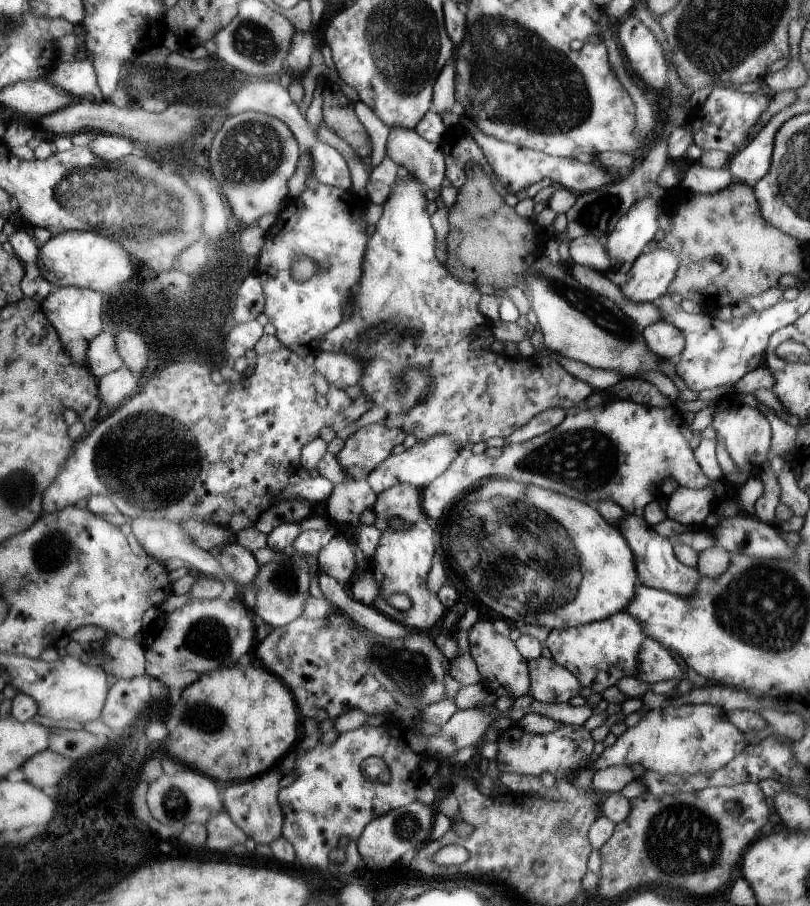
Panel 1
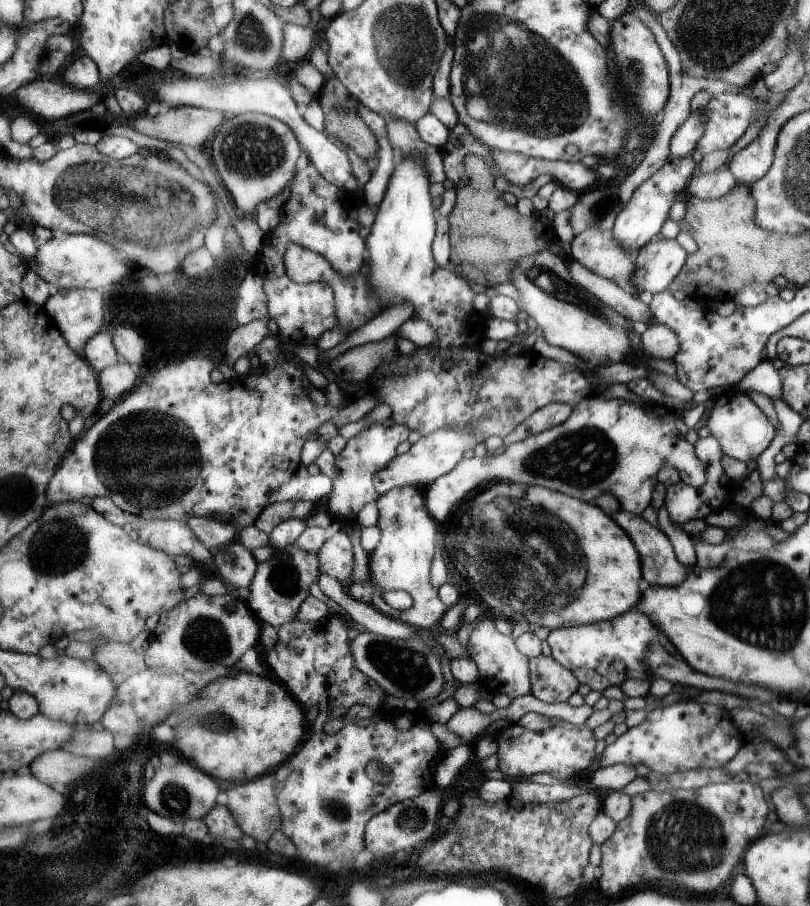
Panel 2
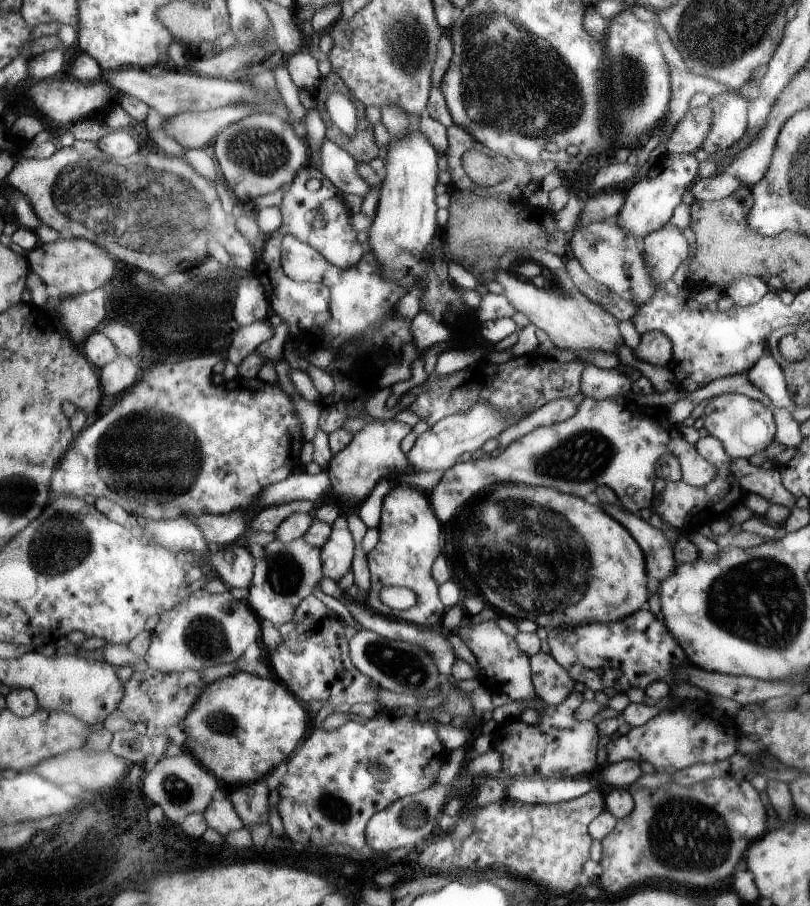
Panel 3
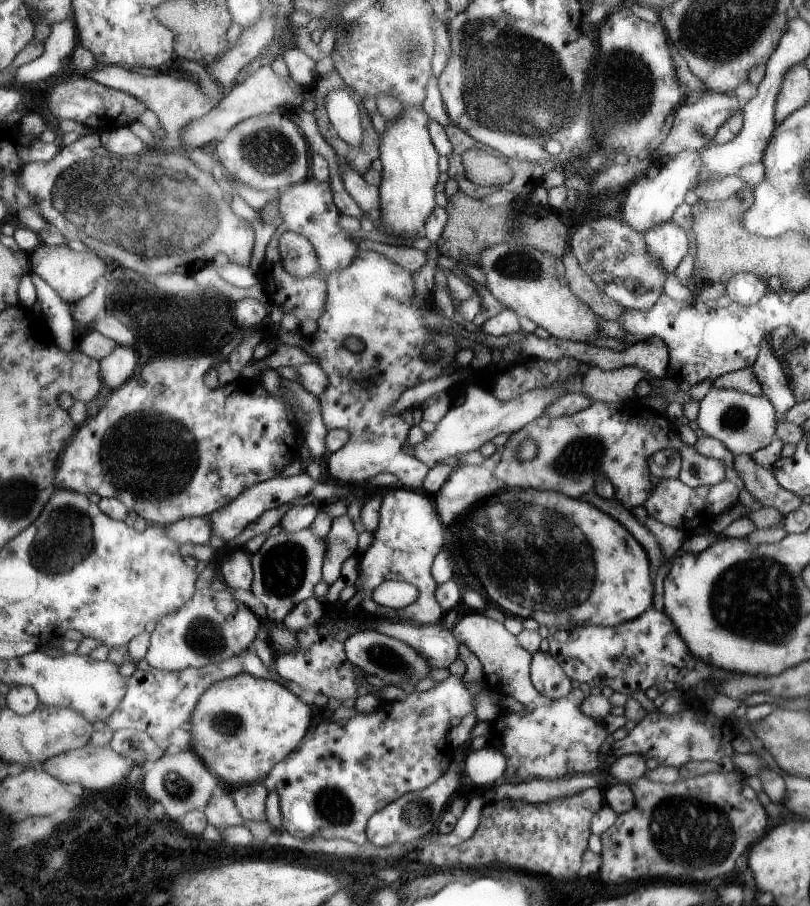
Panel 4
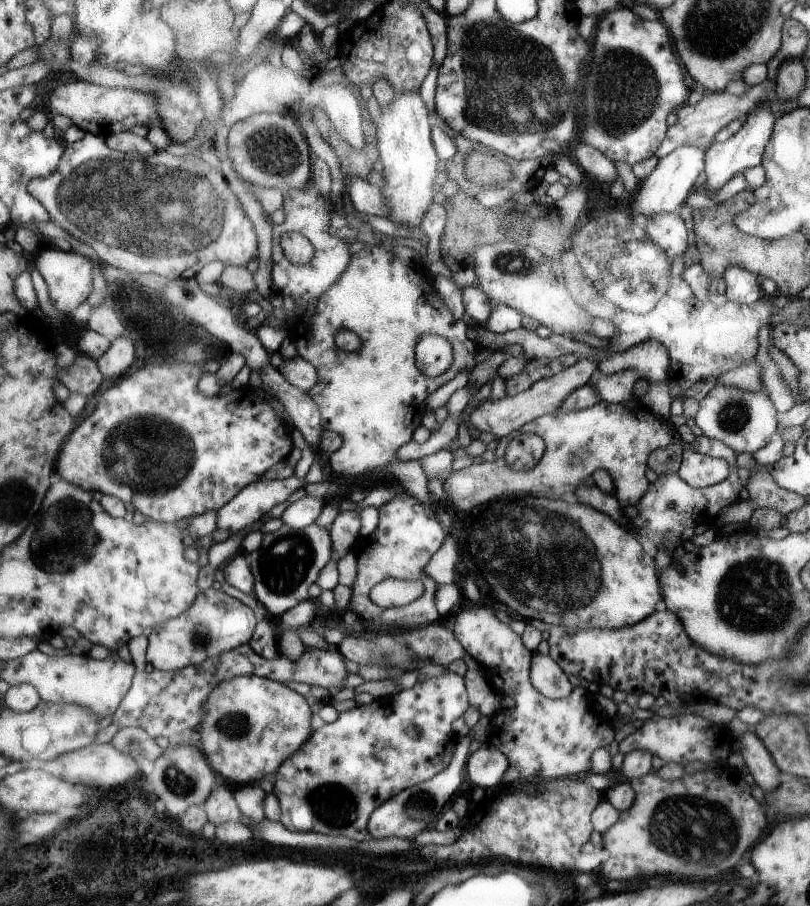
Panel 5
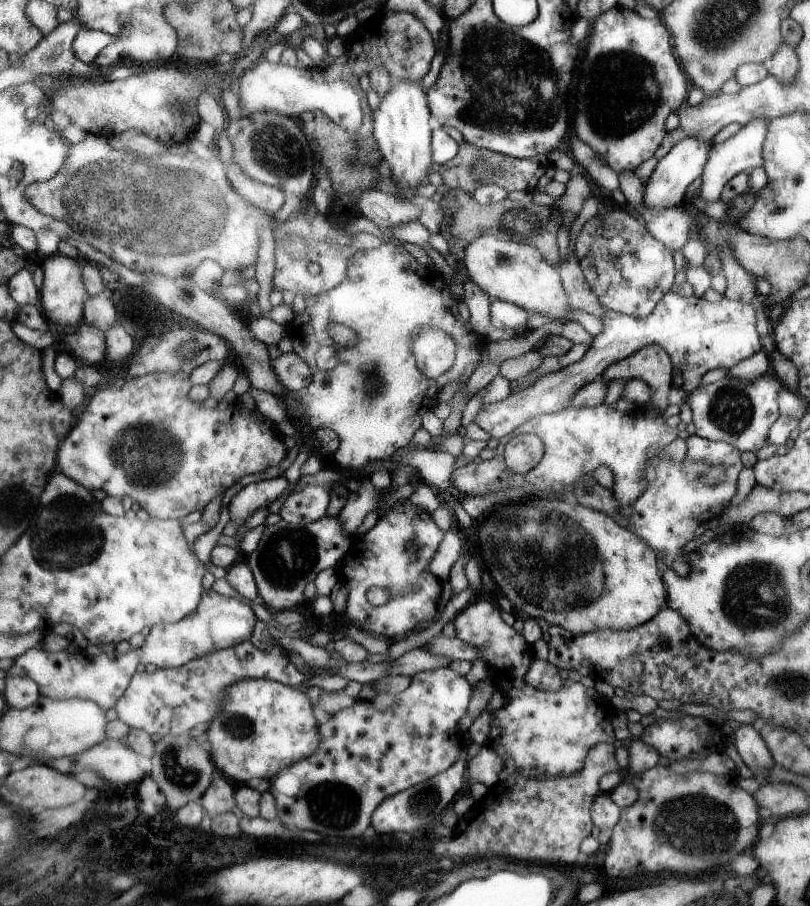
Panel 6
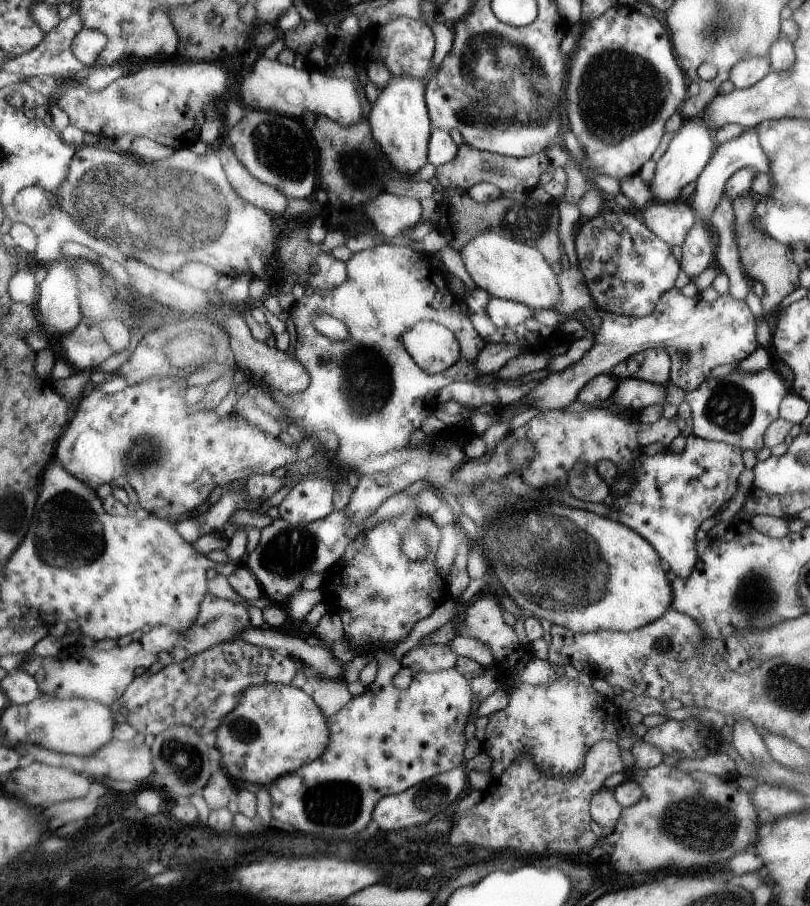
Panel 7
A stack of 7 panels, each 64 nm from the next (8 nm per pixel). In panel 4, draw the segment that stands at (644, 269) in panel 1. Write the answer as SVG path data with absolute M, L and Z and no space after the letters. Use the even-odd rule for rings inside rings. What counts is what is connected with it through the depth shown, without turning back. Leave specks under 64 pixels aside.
M671 218L667 222L651 226L645 232L645 244L649 246L649 252L653 252L653 256L661 260L667 272L677 270L677 264L687 256L687 250L691 248L687 230L677 226Z

